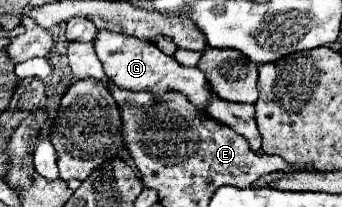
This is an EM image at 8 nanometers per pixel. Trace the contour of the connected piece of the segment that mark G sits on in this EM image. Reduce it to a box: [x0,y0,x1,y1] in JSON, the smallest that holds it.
[95,30,213,112]

